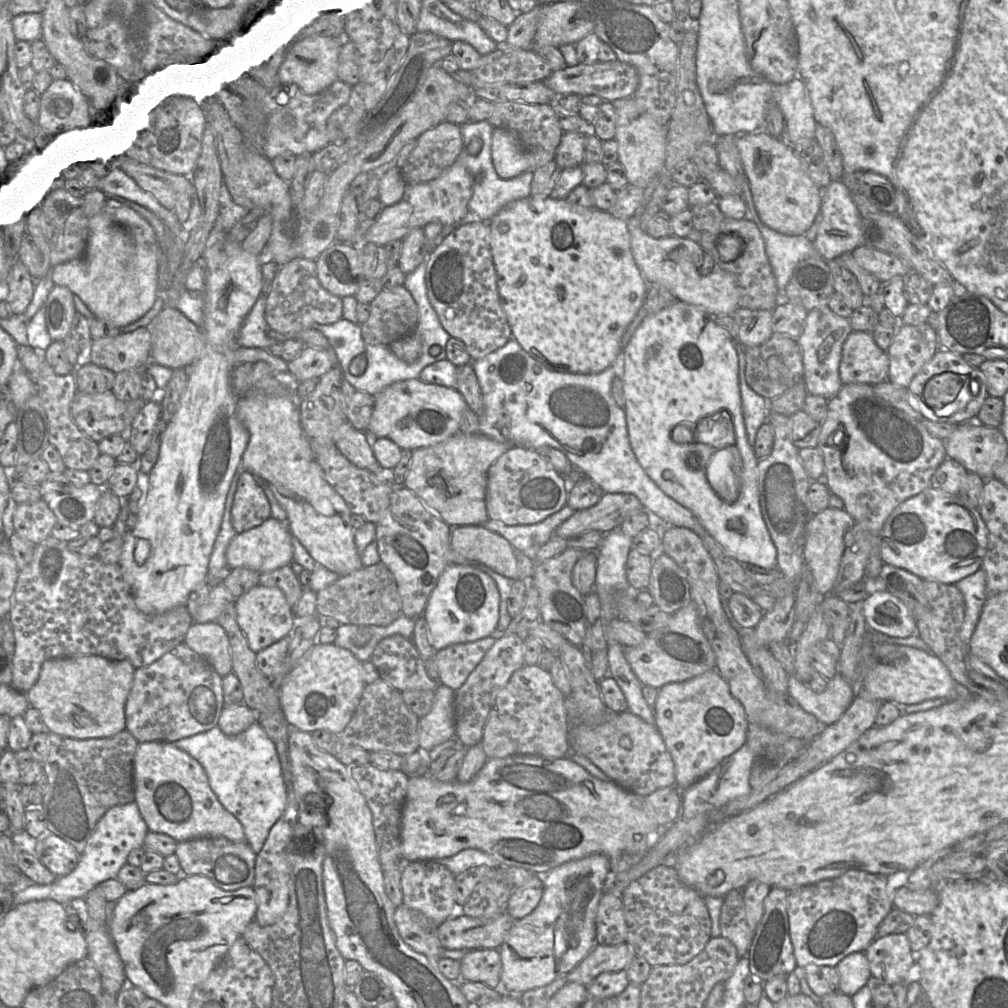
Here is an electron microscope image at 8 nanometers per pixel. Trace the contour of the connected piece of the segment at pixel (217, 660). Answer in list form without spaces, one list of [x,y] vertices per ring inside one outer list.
[[[217,621],[194,622],[185,635],[184,643],[204,657],[221,677],[233,672],[229,638]]]

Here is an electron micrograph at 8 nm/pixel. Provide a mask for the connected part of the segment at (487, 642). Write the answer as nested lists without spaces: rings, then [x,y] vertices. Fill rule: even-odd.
[[[494,636],[468,642],[451,644],[435,652],[440,683],[453,690],[460,688],[469,674],[495,643]]]

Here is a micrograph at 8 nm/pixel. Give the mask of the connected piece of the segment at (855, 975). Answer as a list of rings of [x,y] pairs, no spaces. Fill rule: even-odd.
[[[855,952],[844,957],[836,966],[839,973],[839,991],[853,996],[871,978],[869,962],[864,952]]]

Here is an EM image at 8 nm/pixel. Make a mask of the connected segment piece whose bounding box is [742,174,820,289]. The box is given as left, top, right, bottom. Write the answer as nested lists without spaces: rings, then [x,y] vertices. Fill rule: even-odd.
[[[745,174],[742,179],[742,196],[747,204],[745,218],[754,221],[765,241],[766,253],[779,289],[786,289],[796,265],[803,259],[820,256],[811,241],[805,234],[787,235],[767,226],[759,217],[754,204],[750,183]]]

